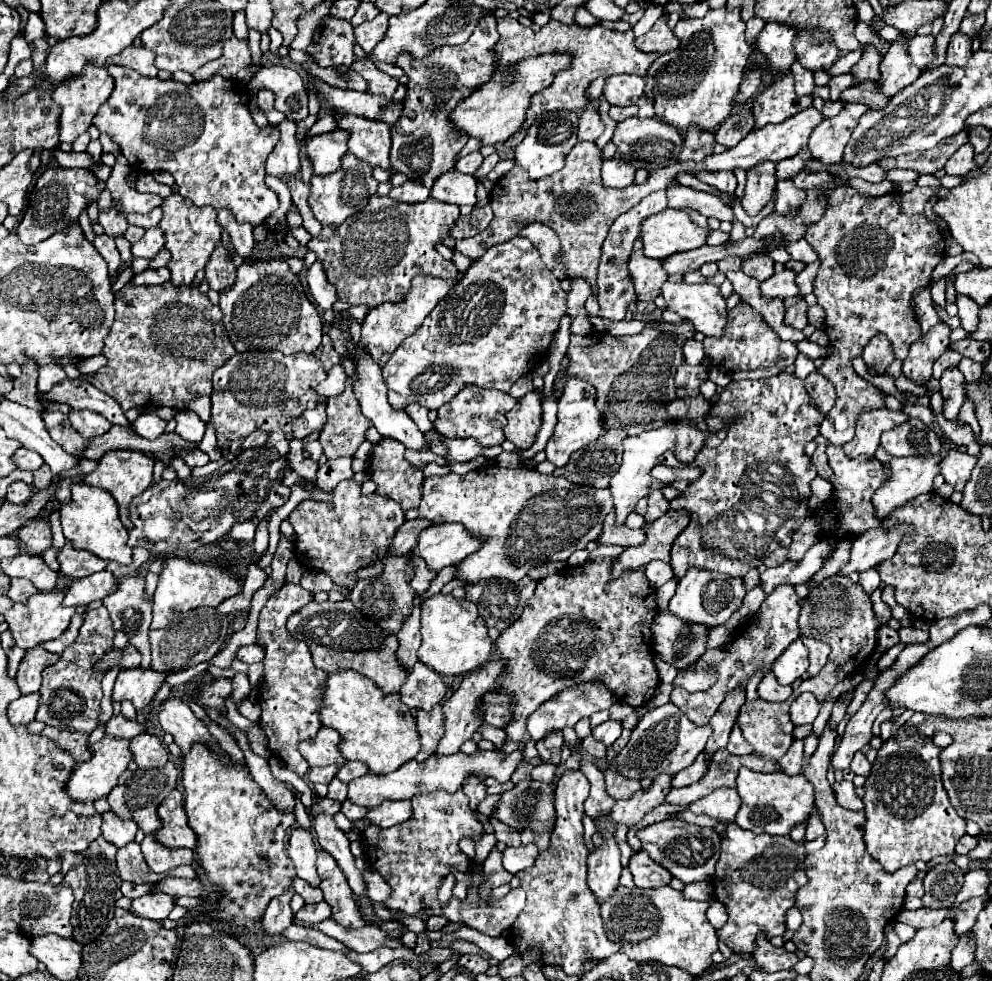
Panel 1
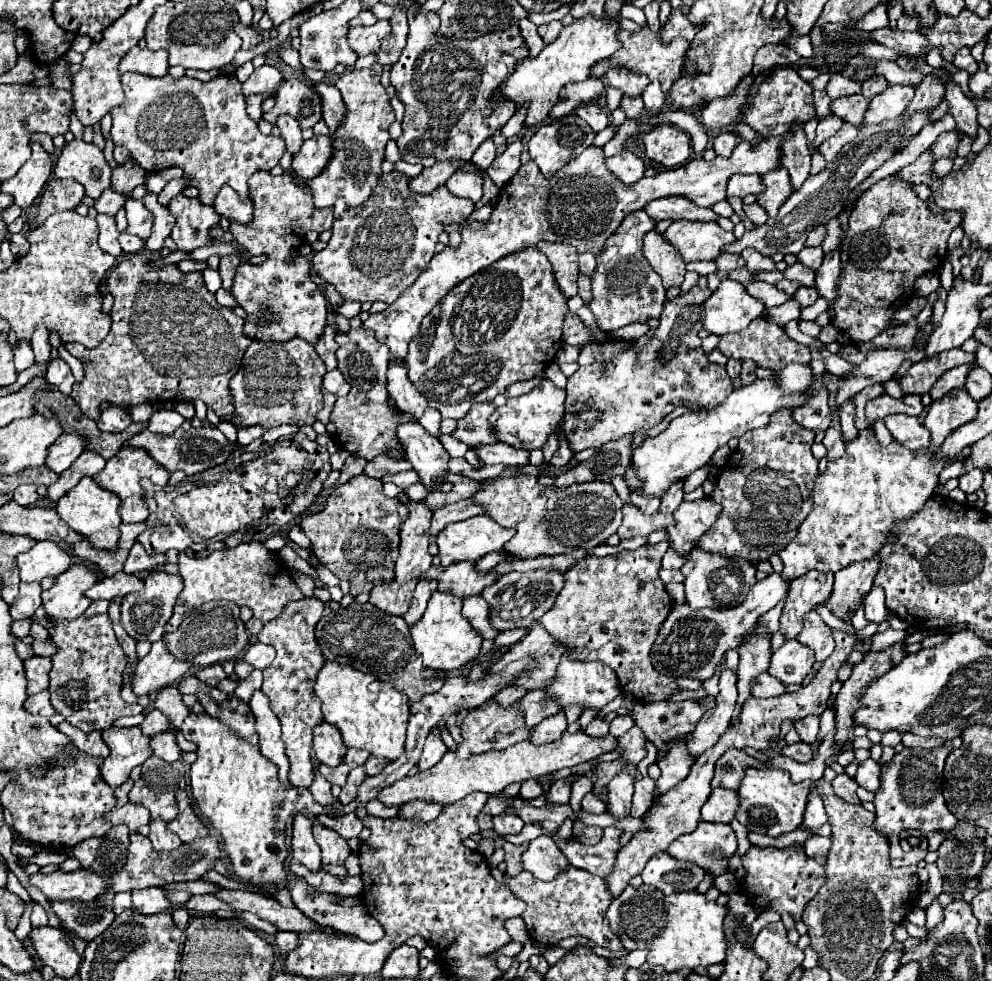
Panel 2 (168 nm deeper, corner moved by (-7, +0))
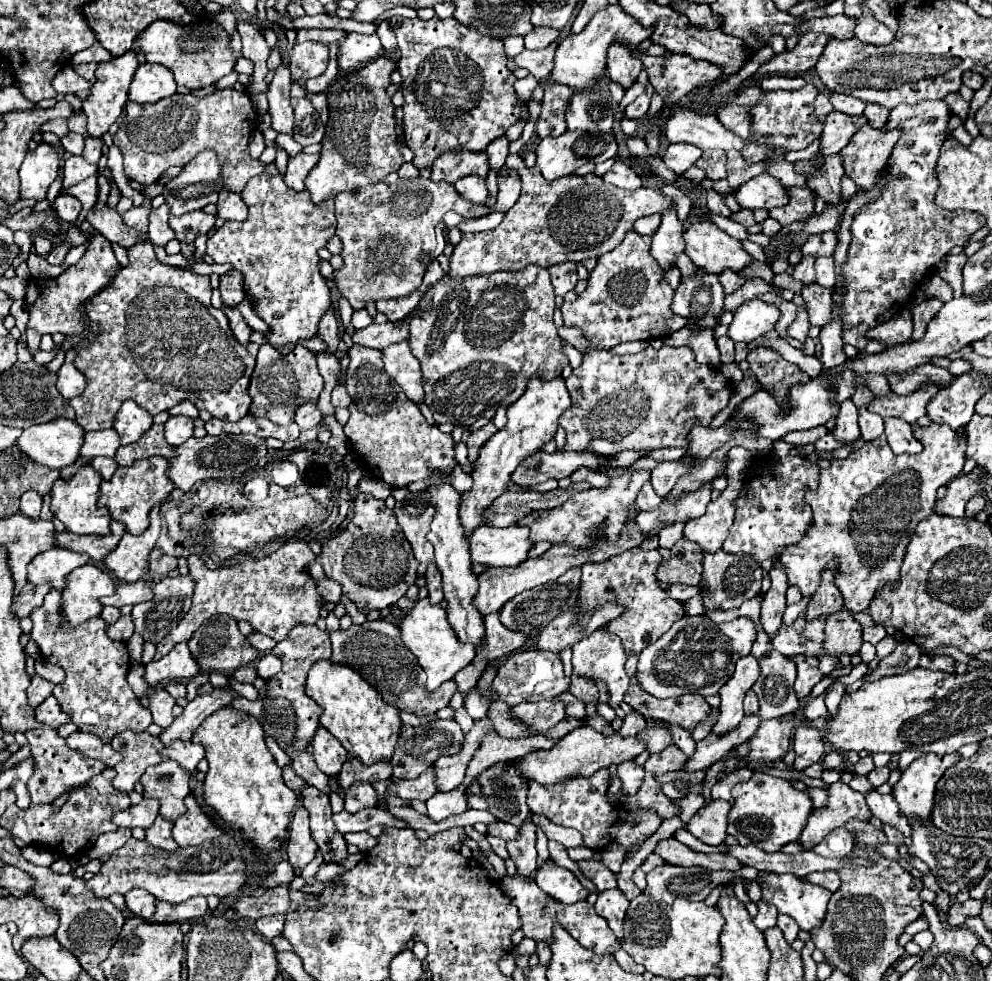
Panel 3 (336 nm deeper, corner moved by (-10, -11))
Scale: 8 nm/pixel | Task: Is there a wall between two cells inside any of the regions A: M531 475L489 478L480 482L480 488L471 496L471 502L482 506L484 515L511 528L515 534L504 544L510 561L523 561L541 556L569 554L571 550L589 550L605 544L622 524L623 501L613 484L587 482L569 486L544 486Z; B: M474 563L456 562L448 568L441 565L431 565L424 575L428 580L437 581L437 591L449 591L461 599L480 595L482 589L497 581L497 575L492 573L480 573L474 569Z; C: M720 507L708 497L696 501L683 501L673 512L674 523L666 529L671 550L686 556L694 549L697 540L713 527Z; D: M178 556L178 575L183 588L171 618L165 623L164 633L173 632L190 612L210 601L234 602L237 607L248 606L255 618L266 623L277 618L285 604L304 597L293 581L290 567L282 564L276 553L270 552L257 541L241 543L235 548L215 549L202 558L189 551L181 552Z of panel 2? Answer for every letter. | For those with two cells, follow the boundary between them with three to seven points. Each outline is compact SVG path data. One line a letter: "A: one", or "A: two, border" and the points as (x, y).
A: one
B: one
C: one
D: one

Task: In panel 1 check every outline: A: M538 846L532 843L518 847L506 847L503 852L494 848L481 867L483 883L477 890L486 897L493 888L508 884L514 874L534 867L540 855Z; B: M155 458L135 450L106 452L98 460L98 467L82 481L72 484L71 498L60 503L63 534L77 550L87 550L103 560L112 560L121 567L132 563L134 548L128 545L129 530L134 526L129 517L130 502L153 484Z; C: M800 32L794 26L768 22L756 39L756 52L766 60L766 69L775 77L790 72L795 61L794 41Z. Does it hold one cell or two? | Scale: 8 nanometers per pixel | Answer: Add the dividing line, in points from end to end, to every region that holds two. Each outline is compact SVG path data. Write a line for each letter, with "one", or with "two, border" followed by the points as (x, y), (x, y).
A: two, border (503, 852), (502, 865), (513, 874)
B: two, border (82, 481), (101, 487), (108, 492), (117, 504), (120, 522), (128, 530)
C: one

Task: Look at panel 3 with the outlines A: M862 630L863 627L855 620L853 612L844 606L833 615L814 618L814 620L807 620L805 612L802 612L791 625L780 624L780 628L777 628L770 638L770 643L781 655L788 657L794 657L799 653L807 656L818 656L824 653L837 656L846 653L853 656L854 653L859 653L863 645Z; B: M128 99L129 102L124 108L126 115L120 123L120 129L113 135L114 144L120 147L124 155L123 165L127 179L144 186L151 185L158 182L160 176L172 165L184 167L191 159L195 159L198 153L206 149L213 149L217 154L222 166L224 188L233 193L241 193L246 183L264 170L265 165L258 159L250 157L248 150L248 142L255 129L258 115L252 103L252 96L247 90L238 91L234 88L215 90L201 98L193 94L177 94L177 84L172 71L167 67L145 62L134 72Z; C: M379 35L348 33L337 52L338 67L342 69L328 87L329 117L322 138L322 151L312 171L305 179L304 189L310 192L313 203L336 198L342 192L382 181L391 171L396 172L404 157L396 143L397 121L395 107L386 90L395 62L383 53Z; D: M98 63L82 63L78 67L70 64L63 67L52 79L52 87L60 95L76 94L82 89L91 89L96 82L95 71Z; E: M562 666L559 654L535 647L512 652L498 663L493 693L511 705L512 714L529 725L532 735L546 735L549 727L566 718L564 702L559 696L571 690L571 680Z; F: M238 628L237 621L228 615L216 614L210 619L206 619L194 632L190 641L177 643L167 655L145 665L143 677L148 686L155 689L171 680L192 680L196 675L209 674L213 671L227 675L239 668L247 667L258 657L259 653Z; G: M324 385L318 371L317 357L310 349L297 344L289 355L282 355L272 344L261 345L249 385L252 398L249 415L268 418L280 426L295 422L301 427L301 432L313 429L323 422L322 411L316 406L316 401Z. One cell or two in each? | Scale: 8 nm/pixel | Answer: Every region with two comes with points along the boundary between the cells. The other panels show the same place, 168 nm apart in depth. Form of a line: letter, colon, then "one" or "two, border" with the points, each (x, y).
A: two, border (827, 616), (822, 644), (825, 652)
B: two, border (176, 94), (161, 98), (156, 102), (129, 102)
C: two, border (383, 53), (380, 53), (362, 66), (343, 72)
D: two, border (73, 67), (82, 76), (90, 86)
E: two, border (558, 697), (537, 701), (523, 701), (511, 706)
F: two, border (188, 642), (187, 646), (202, 672)
G: two, border (315, 401), (308, 400), (304, 402), (294, 412), (294, 421)

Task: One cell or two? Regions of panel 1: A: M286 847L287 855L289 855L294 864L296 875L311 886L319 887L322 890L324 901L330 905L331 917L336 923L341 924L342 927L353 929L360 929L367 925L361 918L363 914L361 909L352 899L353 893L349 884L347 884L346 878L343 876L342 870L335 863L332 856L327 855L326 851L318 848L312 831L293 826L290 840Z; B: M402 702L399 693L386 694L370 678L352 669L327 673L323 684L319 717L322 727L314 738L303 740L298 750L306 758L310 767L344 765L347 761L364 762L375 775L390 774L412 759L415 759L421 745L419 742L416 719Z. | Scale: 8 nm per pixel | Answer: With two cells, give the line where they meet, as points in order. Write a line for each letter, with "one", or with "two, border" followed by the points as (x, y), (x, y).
A: two, border (318, 848), (316, 850), (315, 868), (320, 878), (319, 886)
B: two, border (322, 727), (330, 726), (337, 732), (340, 739), (338, 749), (346, 761)

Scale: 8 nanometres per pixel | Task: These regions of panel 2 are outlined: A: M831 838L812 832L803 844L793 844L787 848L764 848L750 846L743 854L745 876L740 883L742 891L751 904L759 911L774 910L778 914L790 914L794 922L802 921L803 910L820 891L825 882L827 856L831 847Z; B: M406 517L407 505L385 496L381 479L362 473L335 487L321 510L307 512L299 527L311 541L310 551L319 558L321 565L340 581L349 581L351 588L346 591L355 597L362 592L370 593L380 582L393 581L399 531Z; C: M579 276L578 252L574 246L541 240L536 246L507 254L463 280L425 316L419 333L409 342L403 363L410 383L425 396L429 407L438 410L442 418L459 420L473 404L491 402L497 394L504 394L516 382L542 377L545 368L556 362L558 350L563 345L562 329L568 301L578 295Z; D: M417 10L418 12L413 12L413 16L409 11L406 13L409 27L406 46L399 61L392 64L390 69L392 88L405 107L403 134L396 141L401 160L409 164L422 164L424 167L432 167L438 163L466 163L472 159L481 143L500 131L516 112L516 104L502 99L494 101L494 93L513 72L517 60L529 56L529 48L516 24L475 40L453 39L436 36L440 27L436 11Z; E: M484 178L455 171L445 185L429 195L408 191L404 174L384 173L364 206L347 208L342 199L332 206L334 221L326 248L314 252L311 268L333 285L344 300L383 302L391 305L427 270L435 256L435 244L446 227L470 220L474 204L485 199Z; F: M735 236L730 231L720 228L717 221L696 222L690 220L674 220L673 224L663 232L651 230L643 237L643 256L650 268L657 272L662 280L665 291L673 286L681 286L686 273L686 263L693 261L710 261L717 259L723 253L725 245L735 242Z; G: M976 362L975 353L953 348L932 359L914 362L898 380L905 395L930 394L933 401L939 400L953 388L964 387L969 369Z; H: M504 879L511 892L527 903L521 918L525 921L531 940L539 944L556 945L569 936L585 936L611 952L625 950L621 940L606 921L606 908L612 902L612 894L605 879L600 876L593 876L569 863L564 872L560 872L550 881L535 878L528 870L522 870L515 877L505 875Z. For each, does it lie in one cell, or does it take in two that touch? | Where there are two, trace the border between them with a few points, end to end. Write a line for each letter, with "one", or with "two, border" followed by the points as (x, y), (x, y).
A: two, border (804, 845), (804, 851), (823, 865)
B: one
C: two, border (535, 247), (552, 265), (552, 274), (556, 282), (560, 289), (569, 297)
D: one
E: two, border (445, 185), (455, 196), (470, 199), (474, 203)
F: two, border (662, 234), (661, 237), (686, 262)
G: two, border (970, 366), (968, 364), (960, 364), (950, 367), (936, 380), (929, 390), (930, 393)
H: one

